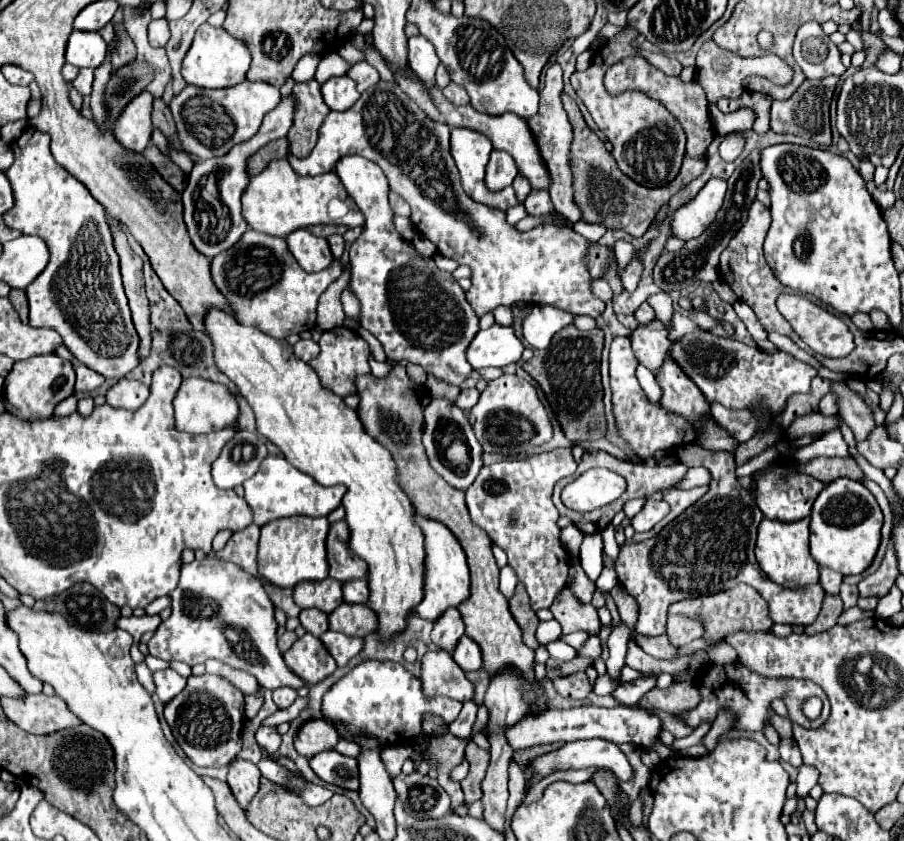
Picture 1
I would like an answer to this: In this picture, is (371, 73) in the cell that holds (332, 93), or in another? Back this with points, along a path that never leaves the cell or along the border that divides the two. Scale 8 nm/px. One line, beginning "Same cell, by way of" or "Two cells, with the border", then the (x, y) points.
Two cells, with the border (346, 75), (349, 76), (351, 80), (354, 80), (357, 92), (360, 93)

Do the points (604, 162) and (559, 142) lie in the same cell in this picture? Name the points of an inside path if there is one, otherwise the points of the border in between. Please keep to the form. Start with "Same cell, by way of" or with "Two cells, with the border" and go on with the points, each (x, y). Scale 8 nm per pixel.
Two cells, with the border (562, 91), (561, 100), (563, 101), (563, 108), (567, 112), (573, 129), (569, 162), (572, 169), (574, 197), (576, 205), (581, 211), (581, 219)

